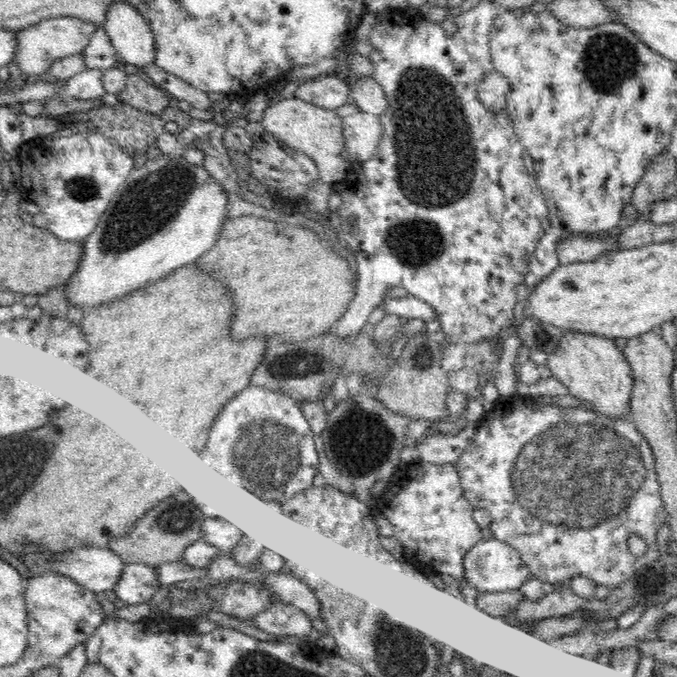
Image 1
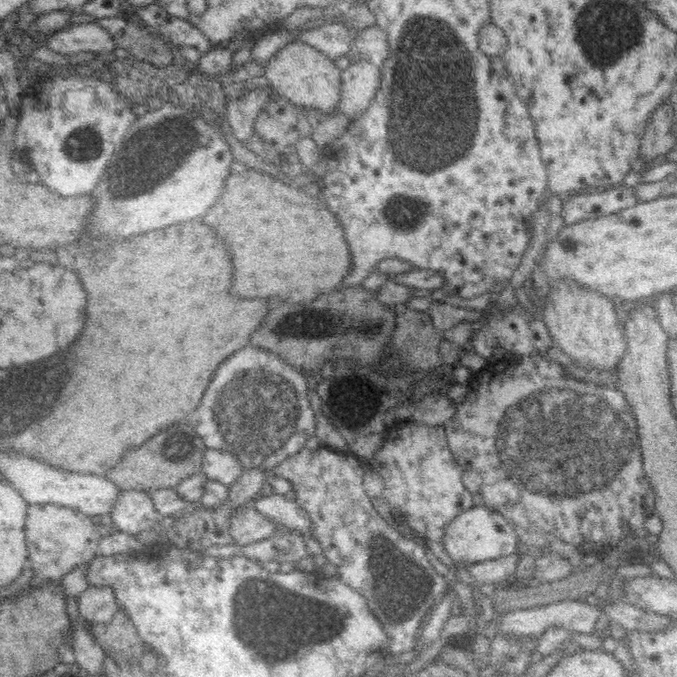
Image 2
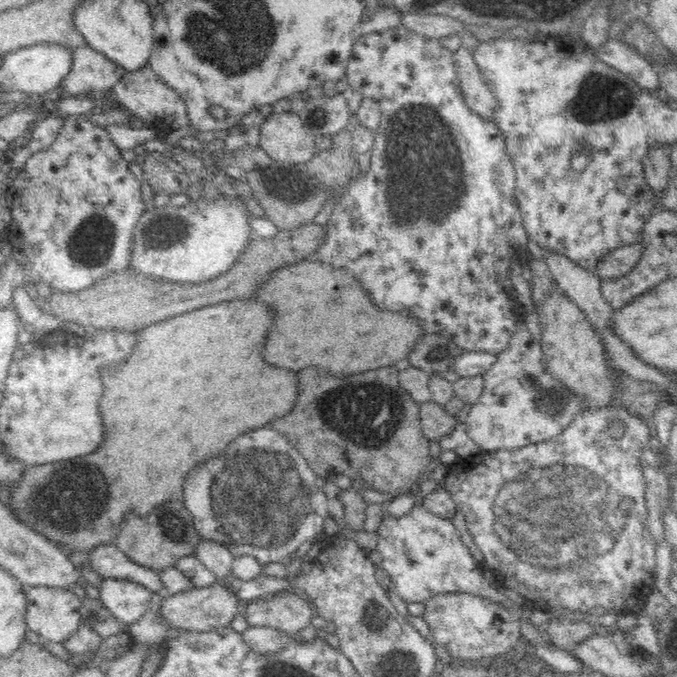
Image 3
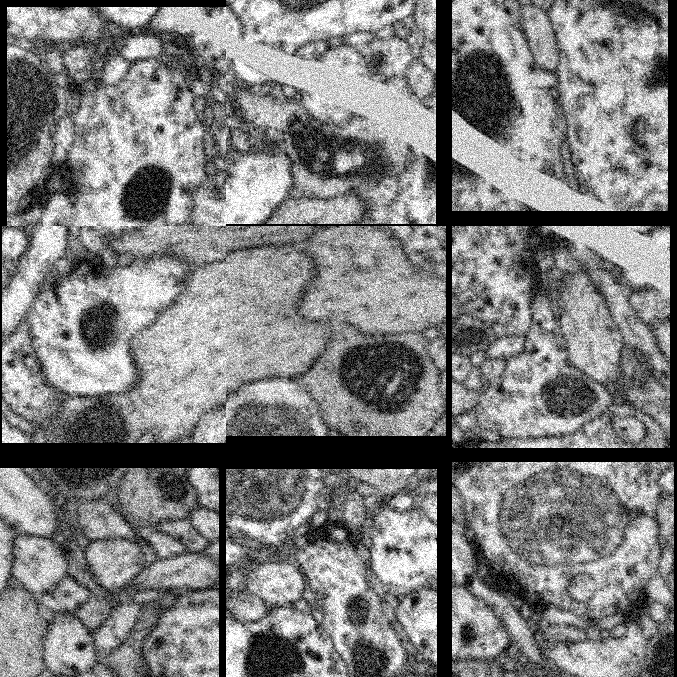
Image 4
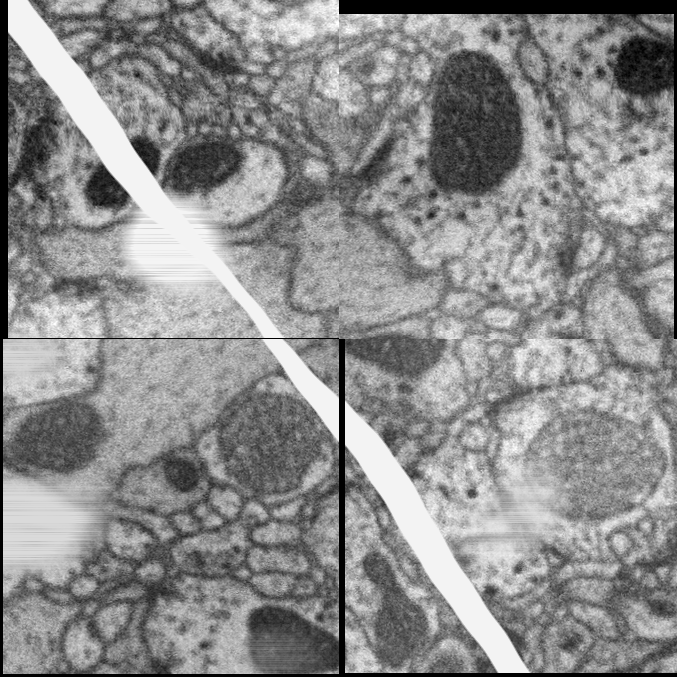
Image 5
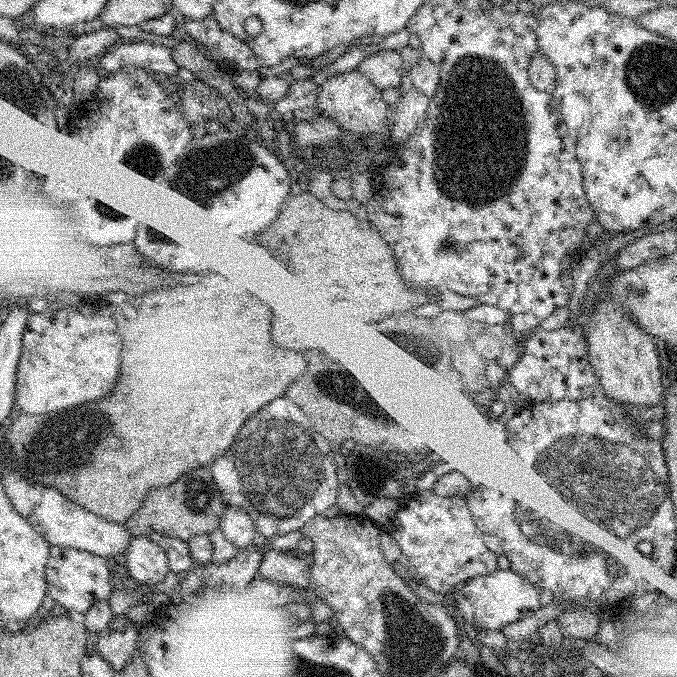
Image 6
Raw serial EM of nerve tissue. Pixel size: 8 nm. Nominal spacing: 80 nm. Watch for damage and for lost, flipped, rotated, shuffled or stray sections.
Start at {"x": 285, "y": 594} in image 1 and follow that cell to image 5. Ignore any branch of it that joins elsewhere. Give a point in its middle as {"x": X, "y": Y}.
{"x": 276, "y": 533}

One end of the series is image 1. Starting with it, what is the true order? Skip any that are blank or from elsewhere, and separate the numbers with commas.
1, 2, 6, 5, 3, 4

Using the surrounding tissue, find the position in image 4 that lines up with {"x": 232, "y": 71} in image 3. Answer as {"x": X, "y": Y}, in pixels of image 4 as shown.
{"x": 296, "y": 7}

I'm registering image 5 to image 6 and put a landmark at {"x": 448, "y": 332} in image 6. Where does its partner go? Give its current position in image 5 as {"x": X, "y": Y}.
{"x": 437, "y": 338}

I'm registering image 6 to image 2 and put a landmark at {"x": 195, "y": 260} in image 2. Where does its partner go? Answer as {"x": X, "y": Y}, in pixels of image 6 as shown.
{"x": 224, "y": 313}

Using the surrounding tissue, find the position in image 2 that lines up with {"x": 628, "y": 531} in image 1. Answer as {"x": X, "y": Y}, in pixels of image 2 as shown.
{"x": 612, "y": 504}

